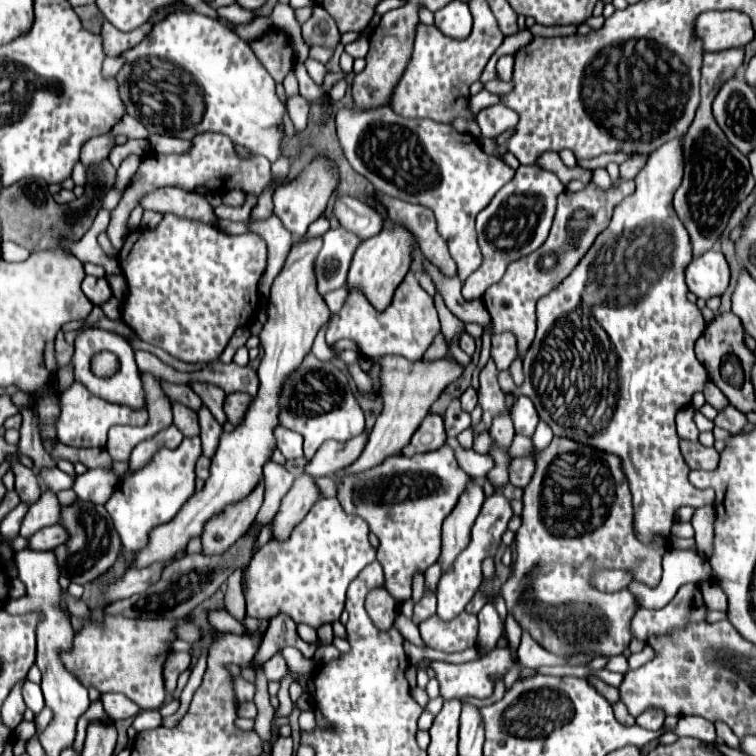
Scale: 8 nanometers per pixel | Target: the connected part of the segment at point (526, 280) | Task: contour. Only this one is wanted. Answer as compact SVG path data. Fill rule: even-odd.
M621 181L617 187L599 189L597 185L589 183L585 189L577 193L561 193L557 203L557 213L553 219L551 233L547 241L533 251L527 257L521 257L513 261L503 279L489 287L483 295L483 303L491 315L493 321L493 333L511 331L518 339L518 349L523 355L532 344L536 334L536 304L539 297L547 295L551 289L555 289L571 271L573 267L583 259L583 255L593 245L595 237L609 225L613 207L623 201L623 197L631 195L635 191L633 181Z

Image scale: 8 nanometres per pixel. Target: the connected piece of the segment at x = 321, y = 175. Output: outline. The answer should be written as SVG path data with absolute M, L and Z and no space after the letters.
M319 155L295 179L287 181L283 187L277 187L273 195L275 215L283 221L285 229L289 229L293 237L303 237L307 233L307 227L325 211L327 201L337 185L339 185L337 167L325 155Z

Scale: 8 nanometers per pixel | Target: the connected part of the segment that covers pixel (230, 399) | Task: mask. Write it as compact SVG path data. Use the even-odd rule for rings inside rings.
M247 393L227 395L227 399L225 399L225 413L227 413L229 423L233 423L237 427L245 419L245 413L247 413L249 405L251 405L251 395L247 395Z

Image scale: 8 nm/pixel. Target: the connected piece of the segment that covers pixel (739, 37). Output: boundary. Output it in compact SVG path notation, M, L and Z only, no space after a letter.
M705 11L695 23L705 51L745 47L753 39L751 19L741 11Z

